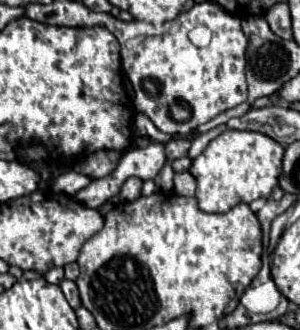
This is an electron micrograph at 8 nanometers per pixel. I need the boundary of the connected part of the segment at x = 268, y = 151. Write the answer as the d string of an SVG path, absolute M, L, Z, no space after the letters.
M227 129L215 137L207 149L193 159L189 173L197 181L195 199L201 211L225 213L237 203L251 203L259 197L271 197L281 173L283 147L257 131Z

